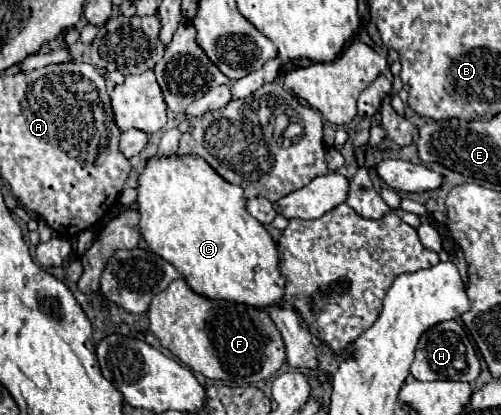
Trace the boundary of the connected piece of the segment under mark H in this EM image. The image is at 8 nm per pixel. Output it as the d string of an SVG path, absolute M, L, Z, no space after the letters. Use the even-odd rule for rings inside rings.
M444 321L428 329L416 347L416 359L410 373L418 381L466 381L474 383L480 375L480 359L458 321Z

